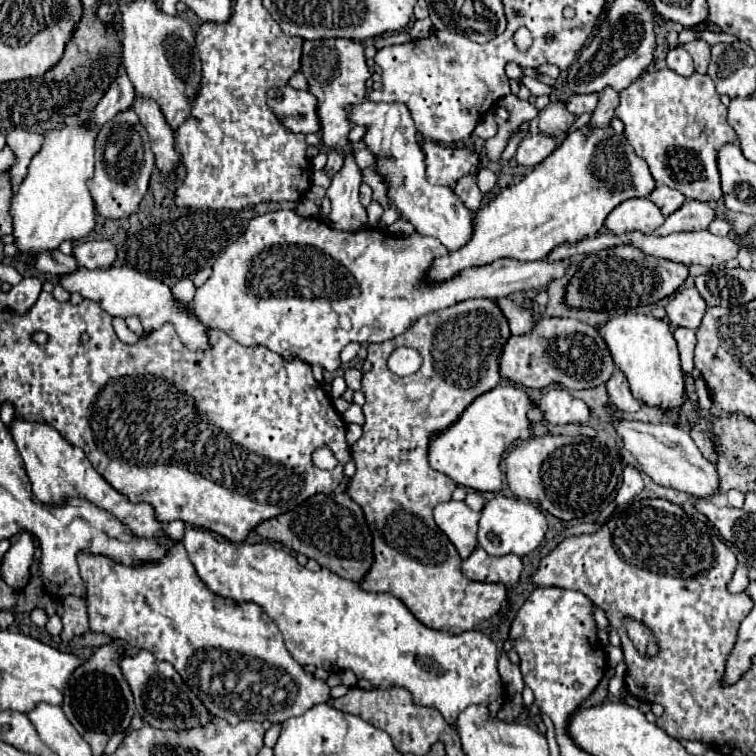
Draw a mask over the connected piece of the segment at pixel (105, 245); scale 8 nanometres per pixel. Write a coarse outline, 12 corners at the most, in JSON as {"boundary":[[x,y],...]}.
{"boundary":[[108,240],[74,246],[74,256],[86,268],[106,268],[116,262]]}

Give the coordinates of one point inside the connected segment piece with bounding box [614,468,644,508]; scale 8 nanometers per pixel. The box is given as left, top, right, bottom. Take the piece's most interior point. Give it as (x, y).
(632, 486)

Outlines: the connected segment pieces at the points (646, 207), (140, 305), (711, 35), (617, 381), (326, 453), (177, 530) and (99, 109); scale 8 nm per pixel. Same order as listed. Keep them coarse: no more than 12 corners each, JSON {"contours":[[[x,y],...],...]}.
{"contours":[[[648,198],[616,206],[604,226],[614,234],[652,234],[664,222]],[[132,268],[60,276],[110,316],[138,316],[144,332],[172,322],[190,350],[206,326],[184,314],[170,288]],[[693,29],[700,40],[708,44],[726,42],[732,44],[737,38],[722,32]],[[620,370],[606,382],[612,404],[624,412],[640,410]],[[327,446],[314,452],[312,462],[333,470],[338,464]],[[180,520],[164,524],[172,540],[180,540],[184,534],[184,522]],[[120,66],[108,92],[92,110],[96,126],[132,108],[134,86]]]}

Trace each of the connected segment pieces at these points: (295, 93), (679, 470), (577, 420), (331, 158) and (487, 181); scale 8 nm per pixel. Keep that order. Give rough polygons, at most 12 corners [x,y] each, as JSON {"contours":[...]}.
{"contours":[[[272,88],[268,106],[290,132],[320,132],[318,100]],[[614,422],[656,484],[700,498],[714,466],[674,424]],[[566,388],[536,402],[552,424],[586,424],[590,410]],[[330,150],[324,170],[336,176],[342,170],[344,154]],[[488,166],[478,170],[478,186],[484,194],[494,188],[498,176]]]}

